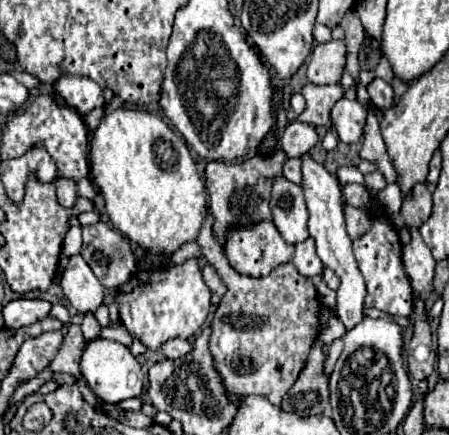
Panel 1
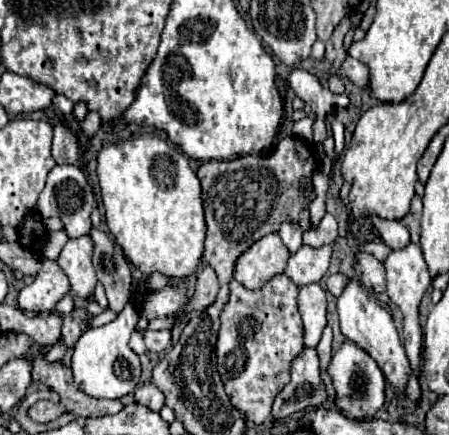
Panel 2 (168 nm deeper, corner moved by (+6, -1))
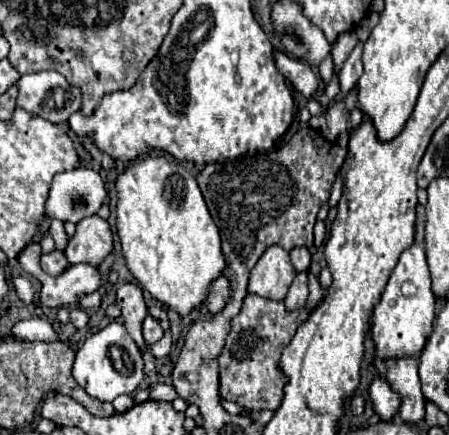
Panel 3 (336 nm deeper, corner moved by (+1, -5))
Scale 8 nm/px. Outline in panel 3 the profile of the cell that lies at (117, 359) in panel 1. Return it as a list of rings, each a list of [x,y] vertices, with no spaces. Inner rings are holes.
[[[111,321],[105,329],[91,335],[75,355],[73,377],[75,381],[95,399],[113,401],[119,395],[133,395],[145,373],[143,373],[143,353],[127,333],[121,321]]]

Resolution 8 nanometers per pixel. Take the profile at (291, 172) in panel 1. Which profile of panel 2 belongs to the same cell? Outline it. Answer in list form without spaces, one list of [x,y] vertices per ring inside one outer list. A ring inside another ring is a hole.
[[[326,213],[315,230],[303,232],[303,244],[318,248],[333,243],[337,235],[337,220],[333,215]]]

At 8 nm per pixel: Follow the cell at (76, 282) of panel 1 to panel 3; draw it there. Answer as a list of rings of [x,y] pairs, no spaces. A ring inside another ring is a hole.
[[[93,215],[77,223],[75,237],[69,241],[65,257],[69,265],[95,263],[95,267],[99,267],[103,259],[111,253],[111,249],[113,249],[113,239],[109,223]]]

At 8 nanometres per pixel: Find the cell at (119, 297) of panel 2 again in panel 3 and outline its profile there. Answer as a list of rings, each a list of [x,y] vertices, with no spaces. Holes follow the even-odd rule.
[[[123,283],[117,287],[117,307],[121,309],[121,317],[133,341],[143,349],[145,341],[141,335],[143,319],[147,317],[147,305],[143,303],[143,291],[139,285]]]

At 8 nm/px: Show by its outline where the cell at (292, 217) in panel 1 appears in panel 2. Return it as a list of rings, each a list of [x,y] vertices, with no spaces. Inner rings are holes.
[[[290,221],[282,223],[278,235],[282,237],[282,241],[290,253],[296,253],[302,247],[302,229],[298,223],[290,223]]]

